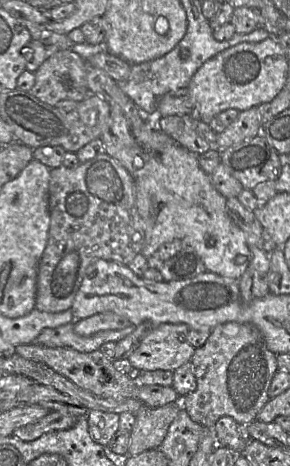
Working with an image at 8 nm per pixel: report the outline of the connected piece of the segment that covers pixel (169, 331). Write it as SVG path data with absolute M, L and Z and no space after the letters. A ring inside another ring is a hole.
M183 323L154 326L128 358L133 369L174 371L189 362L197 349L188 341L189 330Z

